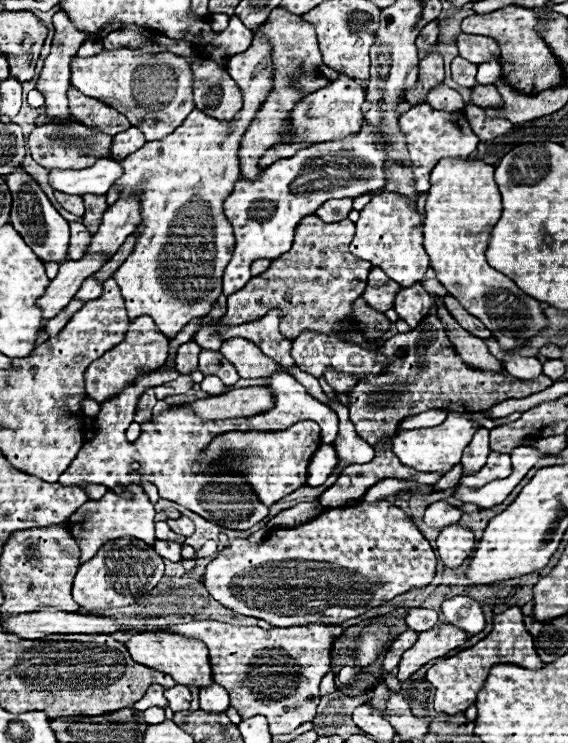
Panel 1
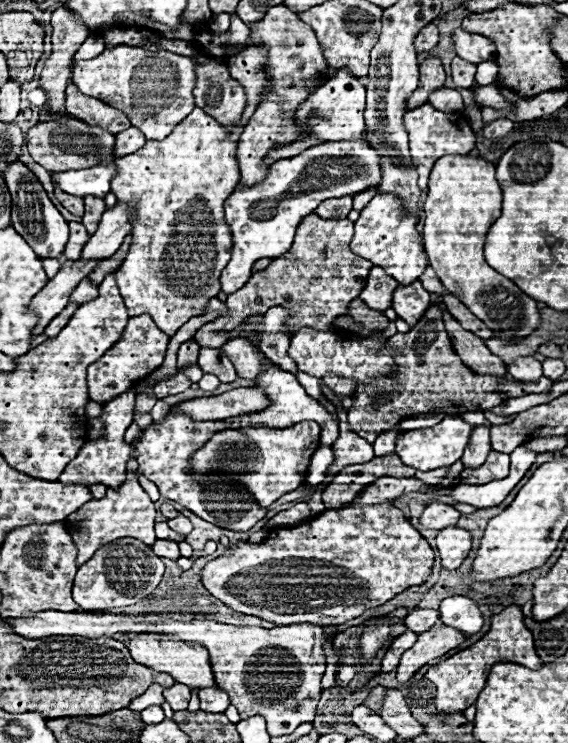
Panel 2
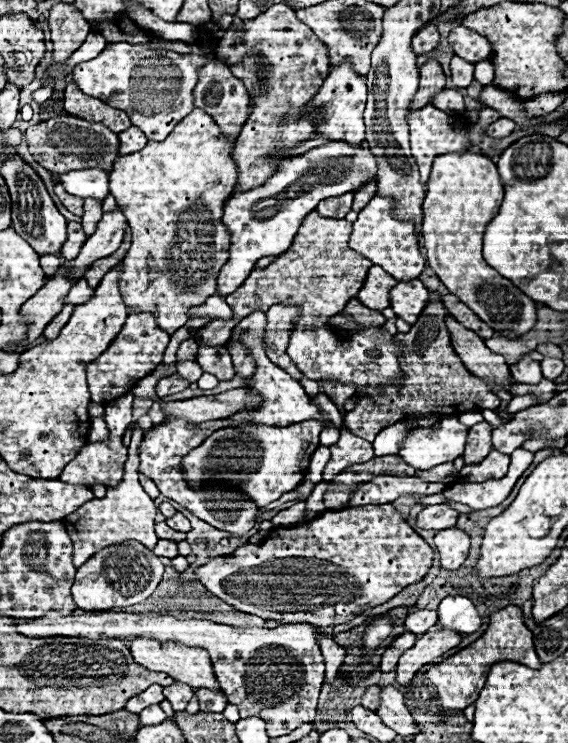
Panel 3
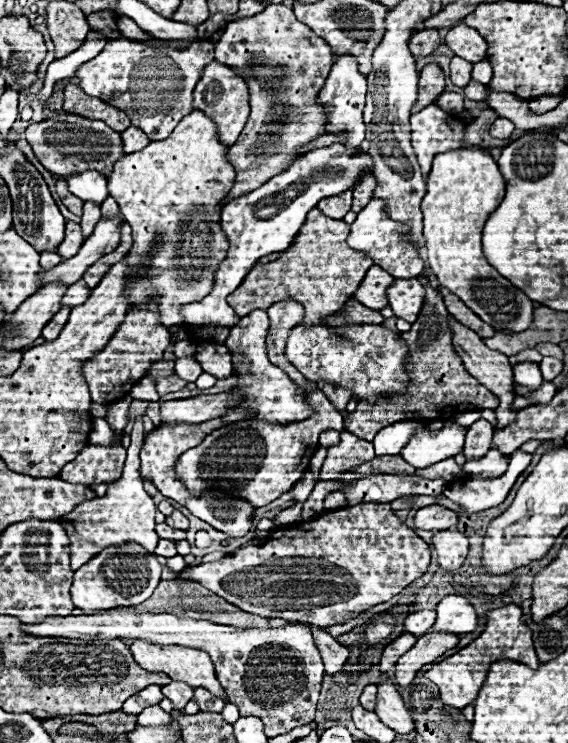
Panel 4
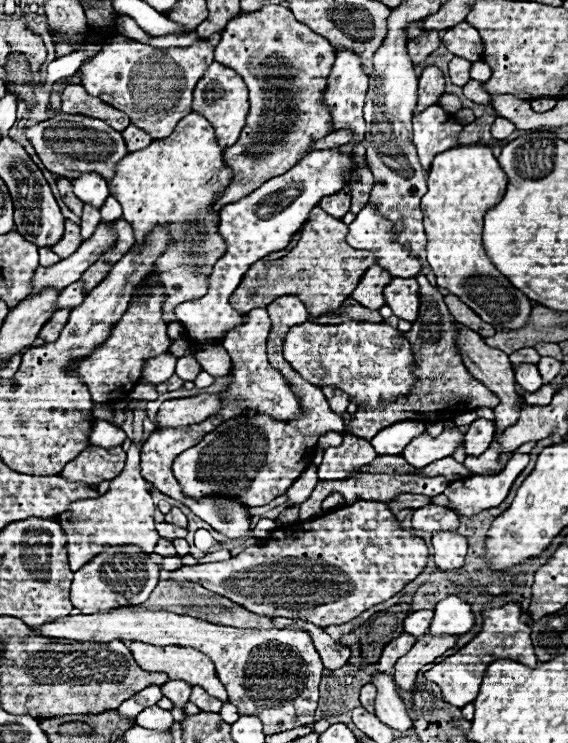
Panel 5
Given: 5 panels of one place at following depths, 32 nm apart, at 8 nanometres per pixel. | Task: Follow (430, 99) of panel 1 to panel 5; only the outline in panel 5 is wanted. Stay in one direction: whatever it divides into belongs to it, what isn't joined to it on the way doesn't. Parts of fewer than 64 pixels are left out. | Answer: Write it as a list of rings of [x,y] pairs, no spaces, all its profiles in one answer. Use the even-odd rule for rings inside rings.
[[[442,94],[438,100],[438,106],[442,106],[448,114],[454,114],[456,110],[462,108],[462,102],[460,102],[460,96],[456,94]]]

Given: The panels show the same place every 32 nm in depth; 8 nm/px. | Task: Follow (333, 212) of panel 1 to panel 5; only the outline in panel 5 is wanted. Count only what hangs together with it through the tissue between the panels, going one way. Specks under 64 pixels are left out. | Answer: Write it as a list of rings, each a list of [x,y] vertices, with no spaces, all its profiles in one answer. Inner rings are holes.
[[[344,188],[342,192],[334,194],[334,196],[328,196],[328,198],[322,198],[320,204],[318,204],[326,214],[334,216],[334,218],[342,218],[348,210],[350,210],[350,190]]]

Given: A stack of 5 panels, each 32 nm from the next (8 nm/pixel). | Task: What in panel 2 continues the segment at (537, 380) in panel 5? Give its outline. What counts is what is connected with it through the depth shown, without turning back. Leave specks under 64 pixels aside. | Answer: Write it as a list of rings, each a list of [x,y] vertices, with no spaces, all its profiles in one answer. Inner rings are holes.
[[[514,358],[506,368],[510,374],[520,374],[520,382],[536,382],[542,376],[542,362],[536,358]]]

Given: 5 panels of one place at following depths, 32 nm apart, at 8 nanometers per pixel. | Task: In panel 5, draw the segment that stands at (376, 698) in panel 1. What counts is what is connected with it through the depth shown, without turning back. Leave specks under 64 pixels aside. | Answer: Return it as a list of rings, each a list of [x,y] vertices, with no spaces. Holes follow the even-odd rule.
[[[372,684],[362,686],[362,690],[360,690],[360,702],[362,702],[362,706],[370,713],[375,712],[374,698],[376,698],[376,688]]]

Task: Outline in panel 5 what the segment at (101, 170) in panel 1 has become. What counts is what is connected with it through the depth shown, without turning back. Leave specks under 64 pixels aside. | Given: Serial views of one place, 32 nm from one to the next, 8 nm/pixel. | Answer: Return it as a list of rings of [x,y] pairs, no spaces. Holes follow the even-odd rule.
[[[82,174],[78,178],[72,178],[72,192],[82,200],[82,202],[88,202],[96,208],[100,208],[104,204],[104,200],[110,196],[108,192],[108,186],[106,186],[106,180],[100,176],[100,174]]]

